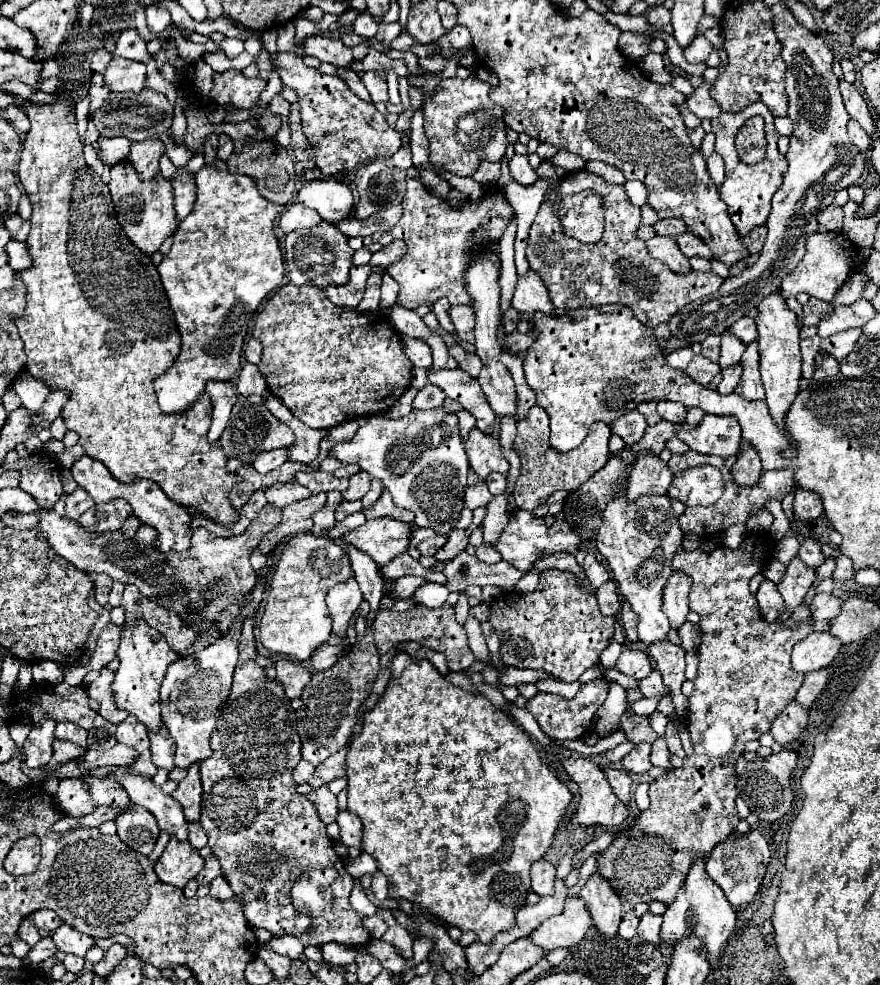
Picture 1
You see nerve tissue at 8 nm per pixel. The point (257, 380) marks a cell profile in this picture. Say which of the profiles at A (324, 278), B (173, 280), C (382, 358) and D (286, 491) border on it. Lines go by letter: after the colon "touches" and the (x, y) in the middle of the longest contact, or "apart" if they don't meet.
A: apart
B: touches (239, 371)
C: touches (264, 379)
D: apart

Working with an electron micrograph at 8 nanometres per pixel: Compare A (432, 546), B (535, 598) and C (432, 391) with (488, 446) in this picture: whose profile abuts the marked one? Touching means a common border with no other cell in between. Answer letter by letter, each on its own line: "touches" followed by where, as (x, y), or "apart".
A: apart
B: apart
C: apart

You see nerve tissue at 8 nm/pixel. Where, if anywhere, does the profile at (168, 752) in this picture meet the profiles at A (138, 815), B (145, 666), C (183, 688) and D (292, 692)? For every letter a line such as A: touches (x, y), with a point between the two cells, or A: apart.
A: apart
B: touches (157, 731)
C: touches (174, 743)
D: apart

